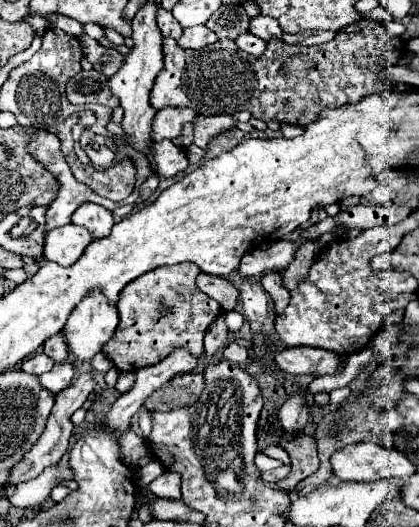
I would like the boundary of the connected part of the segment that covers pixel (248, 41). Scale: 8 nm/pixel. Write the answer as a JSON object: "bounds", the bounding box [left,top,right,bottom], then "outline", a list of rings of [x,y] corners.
{"bounds":[235,33,267,57],"outline":[[[241,33],[241,35],[237,35],[235,43],[237,43],[237,47],[243,49],[245,53],[251,53],[251,55],[257,55],[257,57],[259,57],[259,55],[265,51],[265,47],[267,47],[267,43],[265,43],[263,39],[255,37],[253,33]]]}

